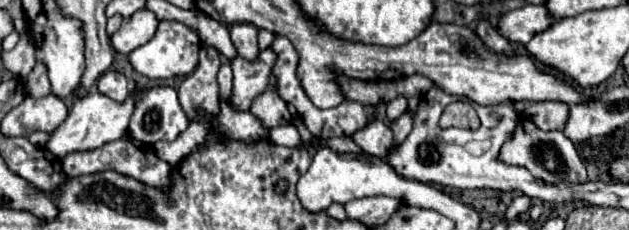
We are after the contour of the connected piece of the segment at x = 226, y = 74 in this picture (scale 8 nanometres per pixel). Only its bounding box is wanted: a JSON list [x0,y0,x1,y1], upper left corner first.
[217,65,233,99]

